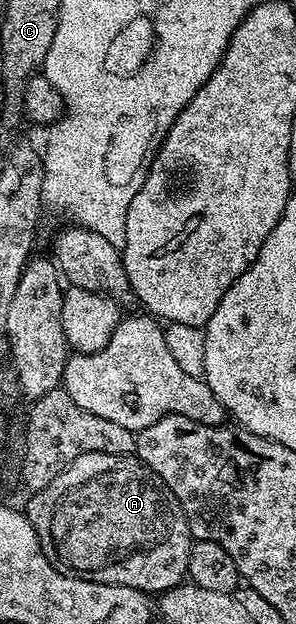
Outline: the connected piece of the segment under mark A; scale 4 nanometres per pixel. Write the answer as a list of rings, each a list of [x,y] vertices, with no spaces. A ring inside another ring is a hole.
[[[86,453],[82,457],[75,459],[65,471],[58,473],[58,477],[54,477],[54,481],[50,481],[50,485],[46,485],[46,489],[31,492],[29,499],[32,500],[29,501],[28,507],[26,506],[26,514],[30,525],[34,525],[34,533],[38,533],[38,541],[42,545],[42,553],[46,553],[50,556],[52,564],[55,565],[59,571],[77,577],[83,577],[86,581],[133,587],[145,593],[168,591],[172,587],[179,587],[181,583],[185,582],[188,574],[190,549],[194,542],[191,533],[188,531],[188,522],[184,514],[180,511],[179,505],[176,504],[174,493],[170,493],[170,489],[162,481],[162,477],[158,477],[154,474],[154,472],[152,472],[145,463],[141,463],[139,459],[127,455]]]

